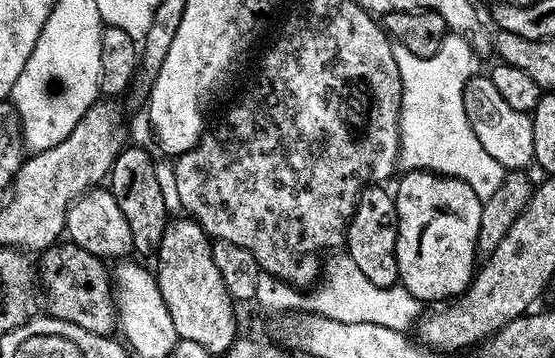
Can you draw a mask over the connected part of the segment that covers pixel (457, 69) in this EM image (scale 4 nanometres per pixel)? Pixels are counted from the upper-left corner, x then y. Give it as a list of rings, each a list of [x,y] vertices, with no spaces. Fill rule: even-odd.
[[[447,33],[434,56],[423,58],[414,56],[410,48],[393,45],[394,60],[398,60],[398,72],[402,76],[402,104],[400,105],[400,157],[399,165],[405,171],[431,170],[434,174],[443,174],[445,178],[457,178],[470,188],[474,188],[474,196],[480,199],[494,195],[501,187],[506,171],[486,148],[474,136],[474,128],[470,128],[470,120],[466,116],[464,89],[471,78],[477,77],[476,62],[478,55],[472,51],[470,44],[460,34]]]

